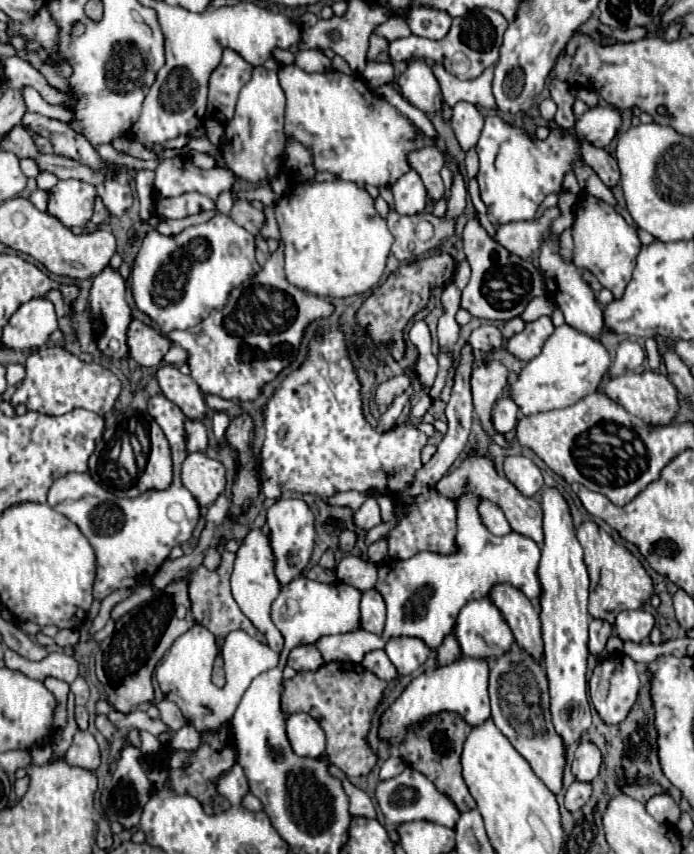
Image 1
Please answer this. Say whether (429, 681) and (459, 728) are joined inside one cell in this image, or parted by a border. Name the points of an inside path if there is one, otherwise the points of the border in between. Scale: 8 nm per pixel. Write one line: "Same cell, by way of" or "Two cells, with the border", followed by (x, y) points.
Two cells, with the border (396, 745), (403, 741), (405, 735), (415, 725), (418, 725), (423, 719), (427, 719), (431, 715), (441, 713), (441, 711), (454, 711), (474, 728)

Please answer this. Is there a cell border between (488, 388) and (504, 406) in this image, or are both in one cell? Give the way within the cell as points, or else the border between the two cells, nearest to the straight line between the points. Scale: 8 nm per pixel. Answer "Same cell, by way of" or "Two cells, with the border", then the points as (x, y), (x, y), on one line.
Two cells, with the border (504, 434), (499, 433), (495, 429), (495, 426), (493, 425), (492, 408), (495, 404), (495, 401), (504, 392), (506, 392)

